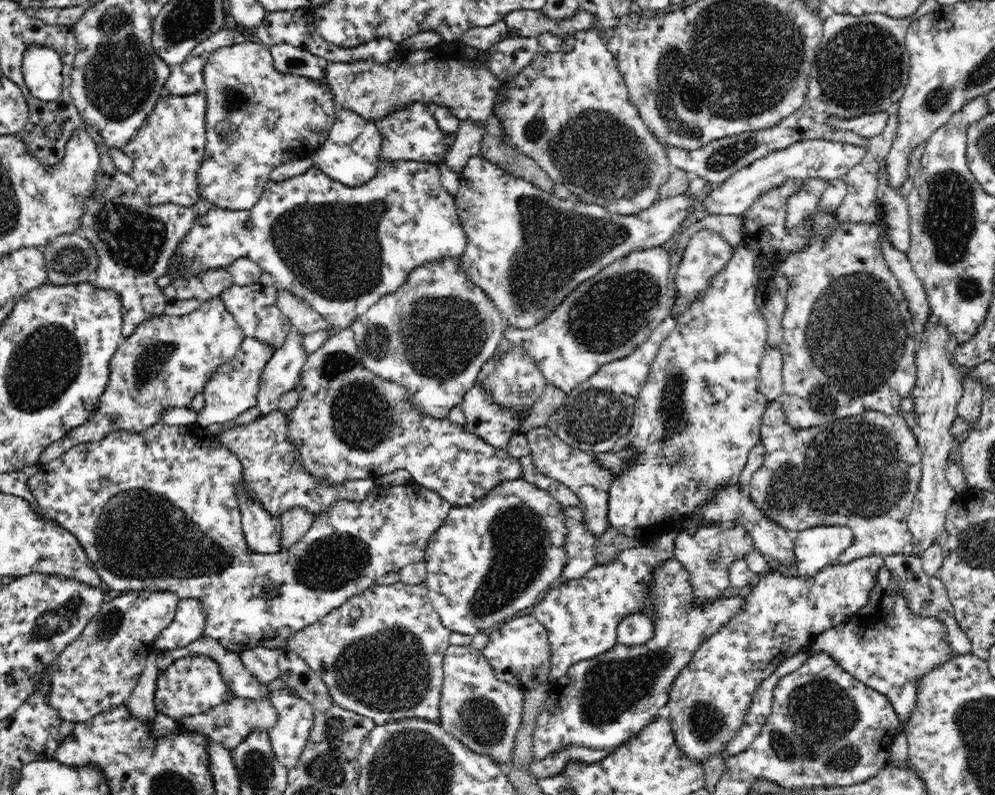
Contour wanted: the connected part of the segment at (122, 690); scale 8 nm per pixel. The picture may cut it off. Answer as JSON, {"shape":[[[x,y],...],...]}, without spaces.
{"shape":[[[134,590],[129,593],[123,593],[123,595],[119,595],[110,601],[105,601],[102,603],[98,614],[95,614],[87,622],[87,625],[84,627],[82,634],[79,635],[79,638],[76,638],[74,642],[68,643],[68,646],[58,654],[53,662],[53,666],[43,668],[43,670],[39,672],[35,680],[35,690],[32,692],[40,692],[42,688],[47,687],[47,704],[59,712],[60,718],[73,723],[86,722],[87,719],[92,718],[101,711],[106,711],[109,707],[117,707],[119,704],[127,702],[138,682],[138,678],[140,678],[140,674],[142,674],[142,671],[144,670],[148,655],[154,650],[154,641],[156,641],[158,634],[162,632],[161,630],[168,628],[170,623],[174,620],[177,604],[180,600],[181,598],[174,593],[155,592],[154,590]]]}

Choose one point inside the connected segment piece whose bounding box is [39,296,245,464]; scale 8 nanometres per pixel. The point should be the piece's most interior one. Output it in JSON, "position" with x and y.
{"position":[168,360]}

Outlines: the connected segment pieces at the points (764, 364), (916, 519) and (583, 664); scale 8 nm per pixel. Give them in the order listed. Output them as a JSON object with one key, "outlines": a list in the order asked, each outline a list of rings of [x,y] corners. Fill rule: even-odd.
{"outlines":[[[[765,346],[759,366],[759,390],[768,403],[774,403],[783,394],[783,357],[781,350]]],[[[936,318],[926,322],[924,332],[918,336],[916,355],[917,381],[912,390],[915,405],[915,419],[918,423],[916,438],[918,448],[922,451],[922,478],[912,509],[907,518],[908,528],[912,533],[913,555],[921,557],[924,550],[943,541],[946,535],[946,514],[958,496],[956,490],[946,478],[948,454],[957,446],[956,438],[951,433],[952,424],[957,418],[958,402],[964,395],[962,374],[952,364],[948,355],[951,347],[950,338],[943,324]]],[[[674,558],[666,561],[664,568],[656,574],[656,584],[652,586],[659,604],[656,612],[648,616],[653,619],[655,634],[645,645],[617,645],[608,653],[601,654],[589,661],[580,661],[570,666],[568,672],[552,681],[548,698],[536,718],[536,726],[532,732],[532,754],[534,761],[548,760],[557,756],[562,750],[577,748],[602,750],[617,747],[639,733],[647,724],[661,713],[665,713],[674,679],[691,661],[694,651],[704,639],[710,638],[739,611],[745,601],[744,593],[735,591],[729,597],[722,596],[705,608],[699,608],[692,601],[690,579],[682,563]]]]}

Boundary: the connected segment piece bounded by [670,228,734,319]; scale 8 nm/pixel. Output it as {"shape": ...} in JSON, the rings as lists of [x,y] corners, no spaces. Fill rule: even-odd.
{"shape":[[[707,228],[691,235],[686,248],[684,248],[682,261],[678,265],[674,278],[675,302],[672,313],[670,314],[672,318],[677,319],[681,308],[686,304],[687,300],[690,300],[697,292],[702,292],[706,288],[710,279],[714,278],[714,275],[718,274],[718,271],[721,271],[728,264],[733,252],[734,248],[731,248],[730,244],[722,236]]]}

